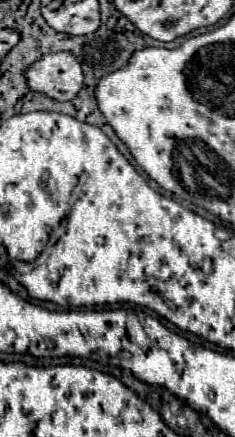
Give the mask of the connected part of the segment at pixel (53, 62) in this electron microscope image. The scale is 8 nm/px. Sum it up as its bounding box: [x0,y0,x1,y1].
[26,52,83,101]

